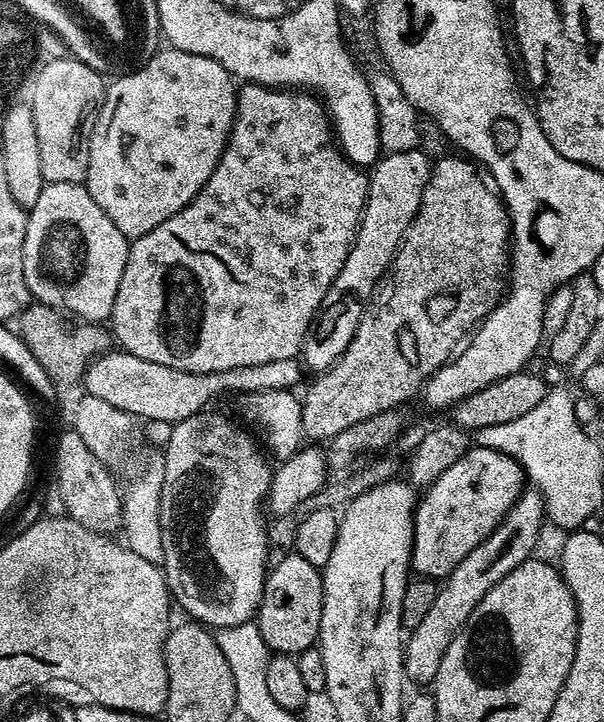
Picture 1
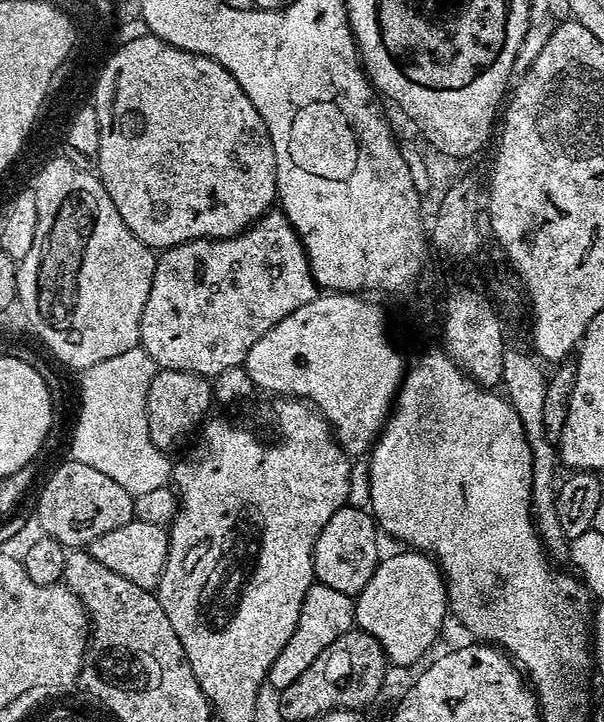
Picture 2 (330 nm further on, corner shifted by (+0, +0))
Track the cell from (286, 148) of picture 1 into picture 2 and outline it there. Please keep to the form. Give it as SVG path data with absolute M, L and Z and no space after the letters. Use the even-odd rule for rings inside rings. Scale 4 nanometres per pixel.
M269 210L256 223L251 224L245 232L239 232L236 236L225 240L191 240L173 248L163 249L159 253L150 294L146 298L146 306L142 310L140 319L139 347L143 348L147 356L156 363L157 369L182 370L205 378L214 378L226 370L241 367L246 354L250 354L250 346L254 346L254 342L258 342L258 338L262 338L262 334L266 334L266 330L270 330L270 326L278 326L278 322L282 322L282 318L286 318L286 314L294 314L294 310L298 310L298 306L306 306L306 302L313 300L317 294L318 285L316 279L312 277L300 235L294 230L294 226L290 226L290 222L285 218L283 212Z

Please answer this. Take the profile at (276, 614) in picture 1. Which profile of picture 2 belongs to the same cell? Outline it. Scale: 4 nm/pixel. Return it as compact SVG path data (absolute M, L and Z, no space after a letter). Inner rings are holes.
M313 582L310 590L306 590L306 598L302 602L294 634L290 634L290 640L286 642L286 646L282 646L278 658L274 658L270 666L267 683L273 684L276 690L290 686L290 682L294 682L294 678L298 678L298 674L302 674L302 670L306 670L306 666L310 666L310 662L314 662L314 658L318 658L318 654L322 654L322 650L330 646L330 642L342 638L342 634L353 631L355 619L353 597L338 590L330 590L330 586L325 584Z

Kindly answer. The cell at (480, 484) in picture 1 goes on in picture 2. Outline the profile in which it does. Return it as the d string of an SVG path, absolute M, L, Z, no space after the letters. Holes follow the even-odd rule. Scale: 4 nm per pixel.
M400 550L393 556L385 555L377 563L370 582L360 595L355 597L356 610L355 627L361 632L368 632L384 648L384 654L388 658L389 665L400 668L408 668L416 664L428 652L428 647L440 636L440 627L444 624L444 615L449 615L448 590L444 582L444 574L439 564L431 556L415 550Z

